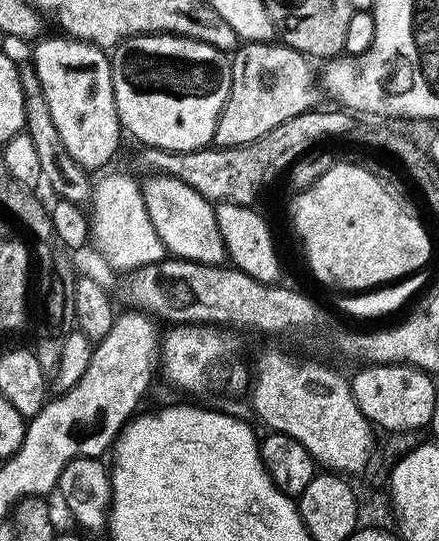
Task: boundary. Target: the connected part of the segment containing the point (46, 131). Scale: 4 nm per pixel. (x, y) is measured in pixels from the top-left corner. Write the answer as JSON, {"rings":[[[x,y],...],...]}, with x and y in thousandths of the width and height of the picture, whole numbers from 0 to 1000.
{"rings":[[[62,118],[46,128],[48,163],[55,166],[57,181],[57,214],[62,229],[57,244],[75,259],[75,266],[84,274],[84,290],[93,294],[93,325],[105,342],[116,342],[116,351],[146,373],[164,373],[178,381],[196,383],[212,366],[212,329],[194,311],[185,311],[185,303],[175,303],[175,296],[166,296],[166,288],[157,288],[157,274],[148,274],[148,259],[139,259],[139,244],[130,244],[130,229],[121,229],[121,207],[112,207],[112,185],[103,185],[103,170],[93,148],[84,140],[77,120]]]}

